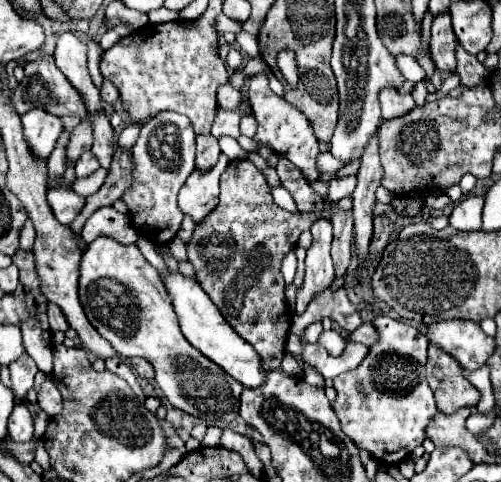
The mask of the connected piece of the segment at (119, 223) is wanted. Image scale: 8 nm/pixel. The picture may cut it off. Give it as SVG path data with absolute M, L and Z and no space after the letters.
M101 207L85 221L83 239L91 243L97 235L113 237L119 243L135 243L139 239L139 233L133 229L129 217L117 213L113 207Z

